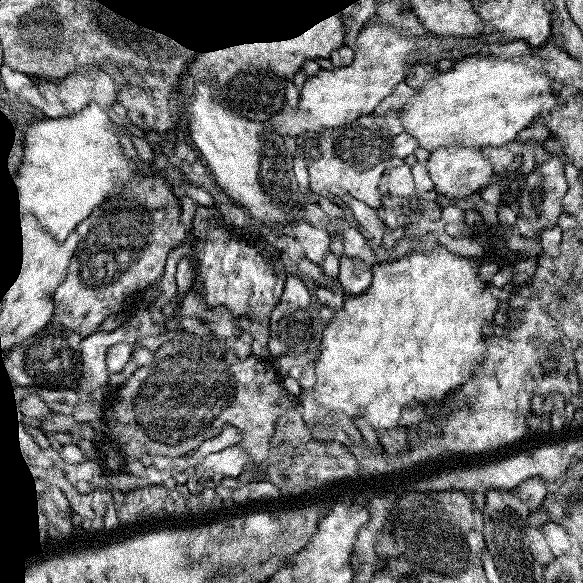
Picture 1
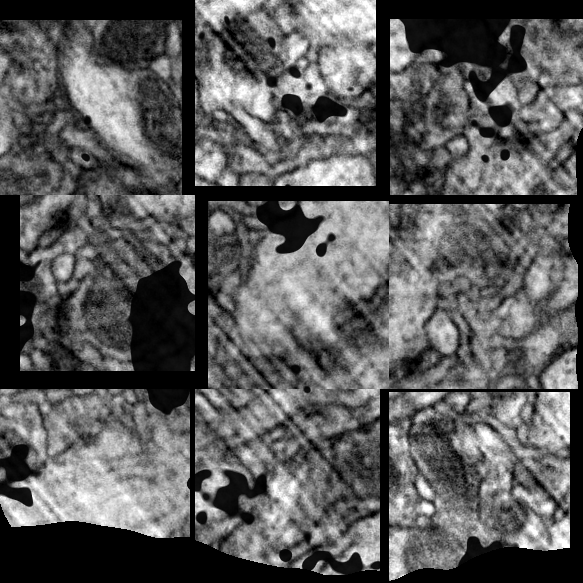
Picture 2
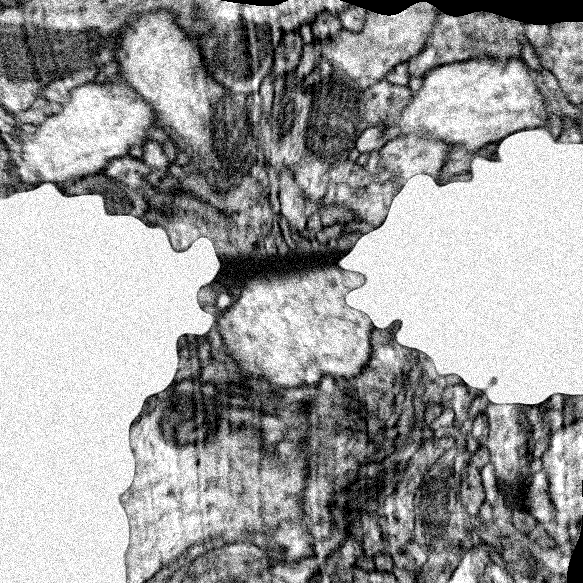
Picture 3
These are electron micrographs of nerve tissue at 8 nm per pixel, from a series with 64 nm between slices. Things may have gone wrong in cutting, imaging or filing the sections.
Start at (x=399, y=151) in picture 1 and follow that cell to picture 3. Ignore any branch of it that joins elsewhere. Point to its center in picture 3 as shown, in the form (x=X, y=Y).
(x=370, y=139)

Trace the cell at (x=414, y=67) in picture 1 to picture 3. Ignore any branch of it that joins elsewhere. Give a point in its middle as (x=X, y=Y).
(x=399, y=76)

